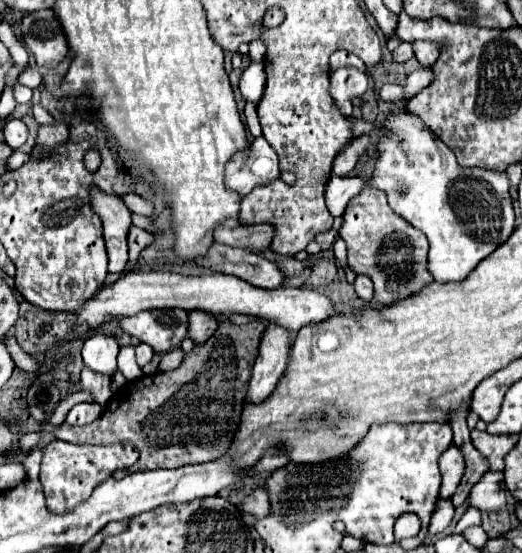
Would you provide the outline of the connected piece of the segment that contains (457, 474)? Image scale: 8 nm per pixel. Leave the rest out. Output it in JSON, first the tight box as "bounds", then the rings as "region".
{"bounds":[439,446,465,500],"region":[[[451,446],[449,450],[445,450],[443,456],[439,458],[439,468],[441,468],[441,474],[443,474],[441,498],[447,500],[457,492],[457,486],[463,478],[465,460],[461,458],[461,450],[457,446]]]}

